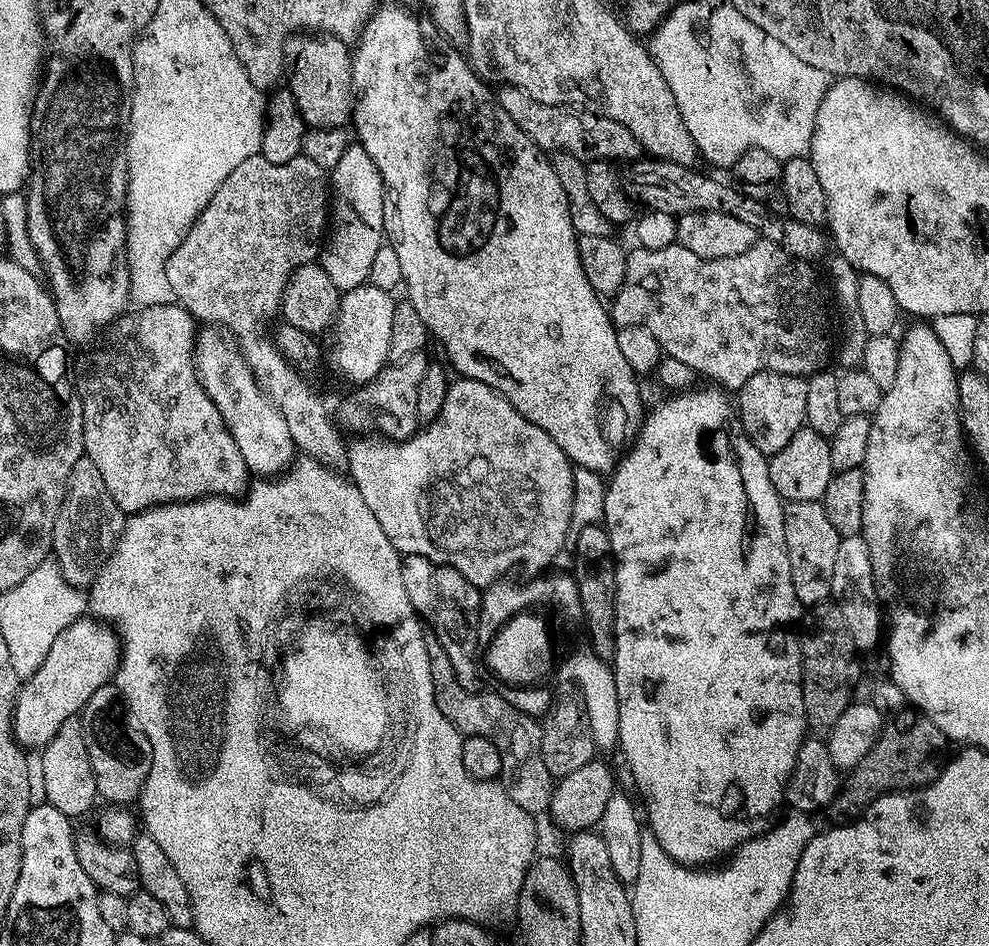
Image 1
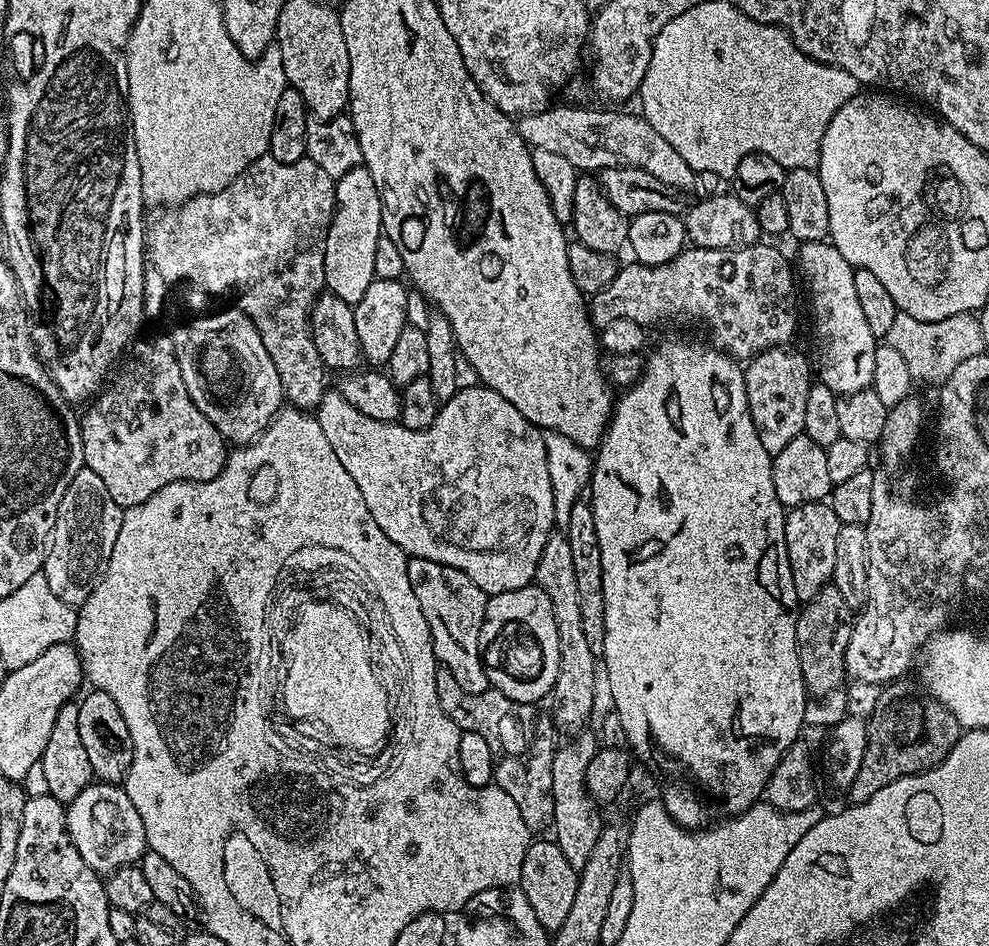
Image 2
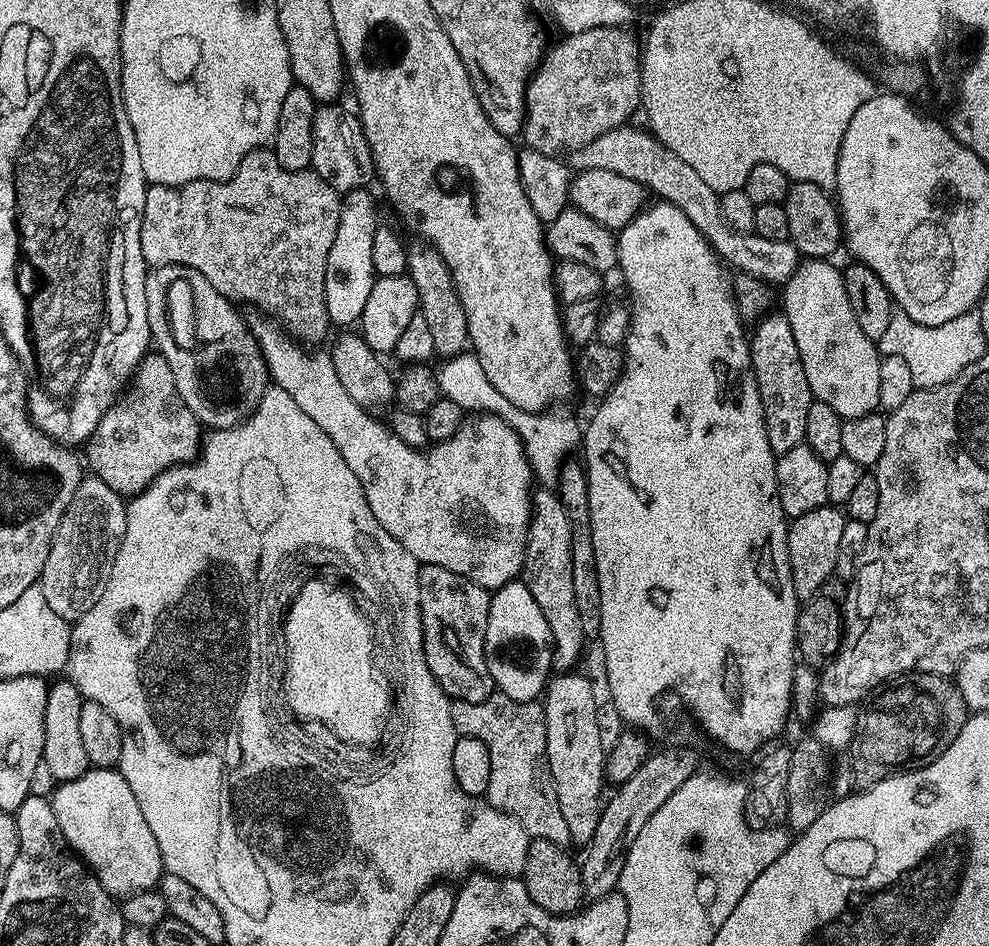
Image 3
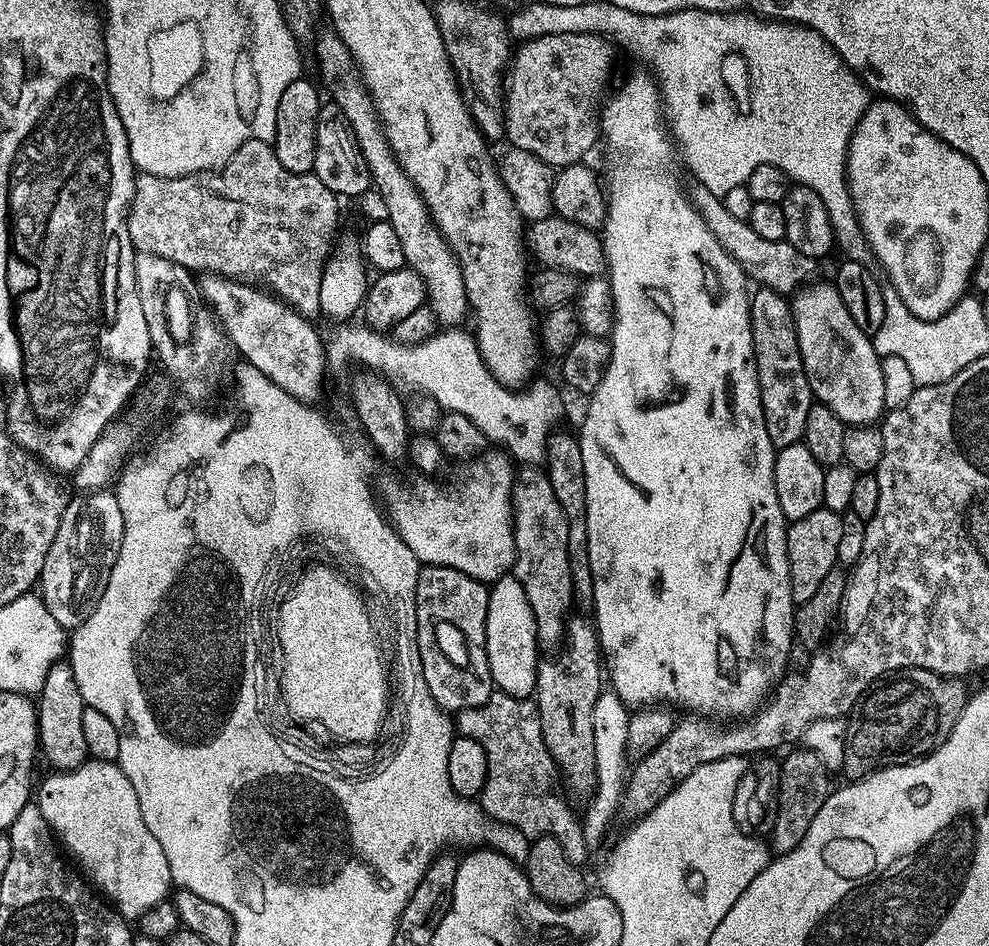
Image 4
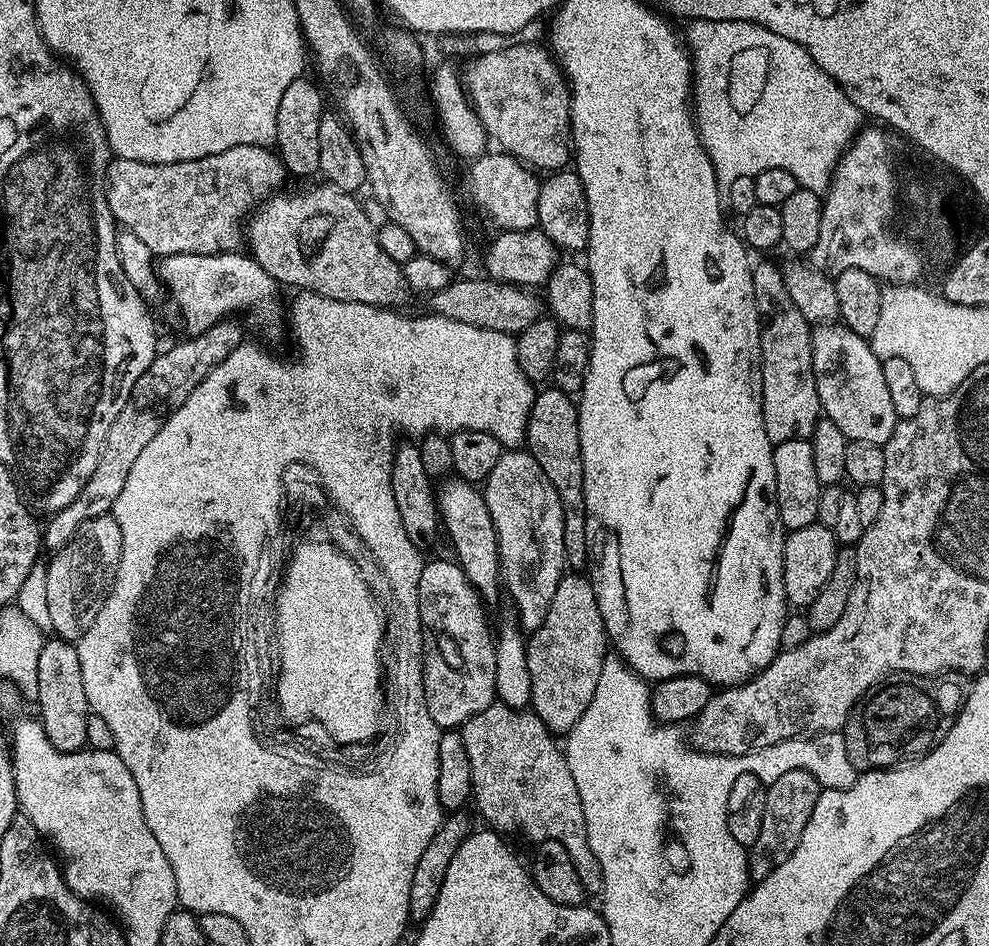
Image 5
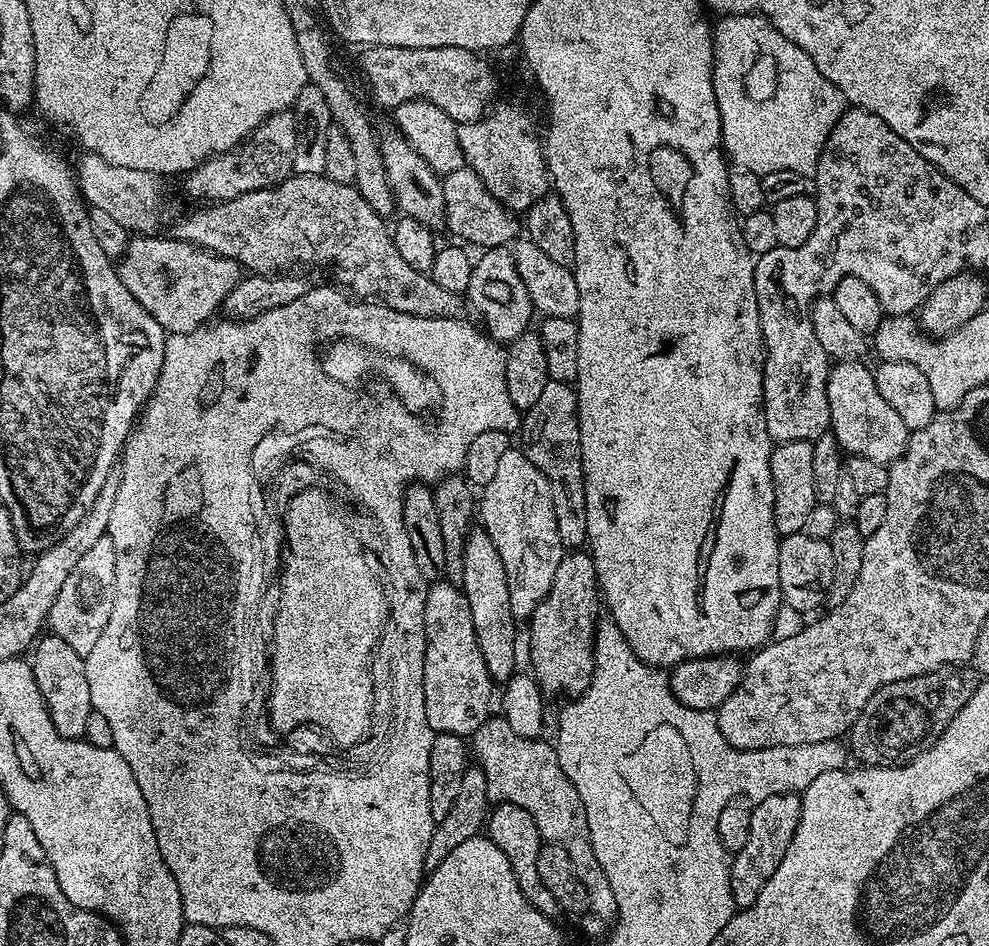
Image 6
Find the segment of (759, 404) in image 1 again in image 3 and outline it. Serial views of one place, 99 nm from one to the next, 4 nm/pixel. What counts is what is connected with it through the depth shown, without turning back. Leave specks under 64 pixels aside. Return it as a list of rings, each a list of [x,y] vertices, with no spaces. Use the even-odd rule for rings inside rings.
[[[768,314],[759,321],[756,333],[751,333],[752,369],[758,382],[758,394],[762,398],[766,438],[770,442],[770,450],[777,454],[790,450],[794,446],[805,443],[806,413],[813,402],[810,382],[806,382],[806,370],[802,370],[802,358],[798,354],[798,342],[794,339],[794,330],[790,328],[788,317],[783,314]]]

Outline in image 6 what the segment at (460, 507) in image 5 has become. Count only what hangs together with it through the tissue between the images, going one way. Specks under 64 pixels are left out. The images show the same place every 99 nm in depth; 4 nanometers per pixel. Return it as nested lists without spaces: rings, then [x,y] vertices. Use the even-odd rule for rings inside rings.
[[[473,527],[466,538],[466,546],[462,550],[462,589],[466,602],[470,602],[470,618],[474,618],[474,634],[478,634],[478,650],[482,650],[482,662],[486,662],[486,670],[493,682],[503,682],[517,675],[516,668],[516,628],[518,621],[514,618],[514,610],[510,610],[510,586],[506,586],[506,566],[502,566],[502,554],[498,554],[498,546],[490,538],[483,527]]]

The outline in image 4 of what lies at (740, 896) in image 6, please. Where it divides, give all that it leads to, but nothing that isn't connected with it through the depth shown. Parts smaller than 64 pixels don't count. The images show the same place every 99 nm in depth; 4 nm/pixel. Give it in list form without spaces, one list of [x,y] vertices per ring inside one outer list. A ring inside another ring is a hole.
[[[801,750],[792,752],[780,764],[780,784],[776,787],[776,817],[770,833],[770,848],[776,856],[785,856],[790,850],[806,838],[806,830],[810,830],[810,822],[814,822],[814,814],[822,810],[822,802],[826,802],[828,793],[833,791],[834,784],[828,781],[829,769],[814,752]]]

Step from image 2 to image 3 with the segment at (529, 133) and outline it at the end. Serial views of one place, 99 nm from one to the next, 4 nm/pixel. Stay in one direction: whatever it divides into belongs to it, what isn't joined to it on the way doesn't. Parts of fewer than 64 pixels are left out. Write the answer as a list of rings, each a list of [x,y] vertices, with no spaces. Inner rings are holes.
[[[632,127],[611,128],[609,132],[594,138],[585,148],[576,149],[570,156],[571,167],[576,170],[614,170],[626,178],[634,178],[634,182],[644,185],[649,193],[657,192],[661,201],[678,206],[678,210],[682,210],[686,218],[690,218],[690,222],[694,222],[696,229],[708,239],[709,246],[716,251],[721,261],[740,268],[736,270],[756,276],[772,286],[783,285],[790,274],[794,274],[802,257],[791,240],[771,240],[755,234],[737,232],[730,227],[720,208],[718,193],[710,190],[710,186],[706,186],[706,181],[690,165],[682,162],[682,158],[678,158],[678,154],[668,149],[651,131],[643,127]]]

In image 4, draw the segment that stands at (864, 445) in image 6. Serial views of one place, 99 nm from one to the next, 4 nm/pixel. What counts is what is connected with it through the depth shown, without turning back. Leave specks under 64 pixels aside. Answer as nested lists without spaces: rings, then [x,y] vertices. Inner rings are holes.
[[[835,283],[813,285],[797,293],[791,301],[796,321],[797,340],[813,397],[826,405],[845,426],[872,426],[885,415],[881,356],[872,344],[872,336],[850,318],[842,294]]]

